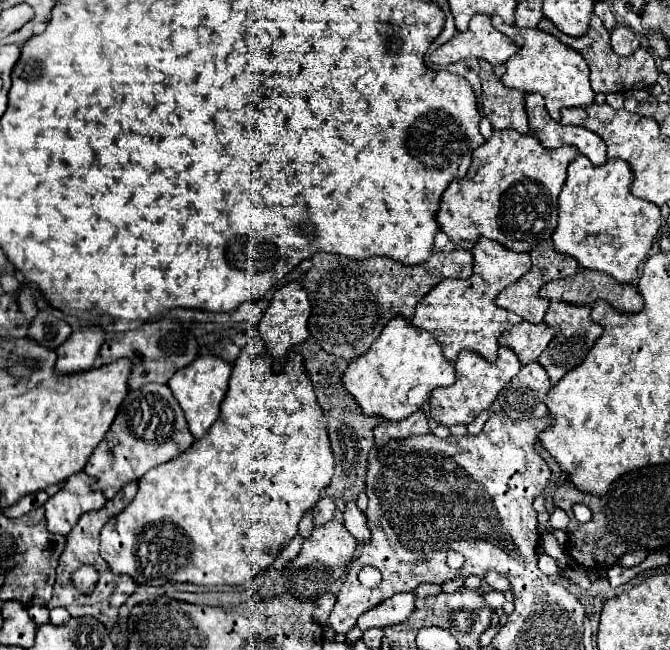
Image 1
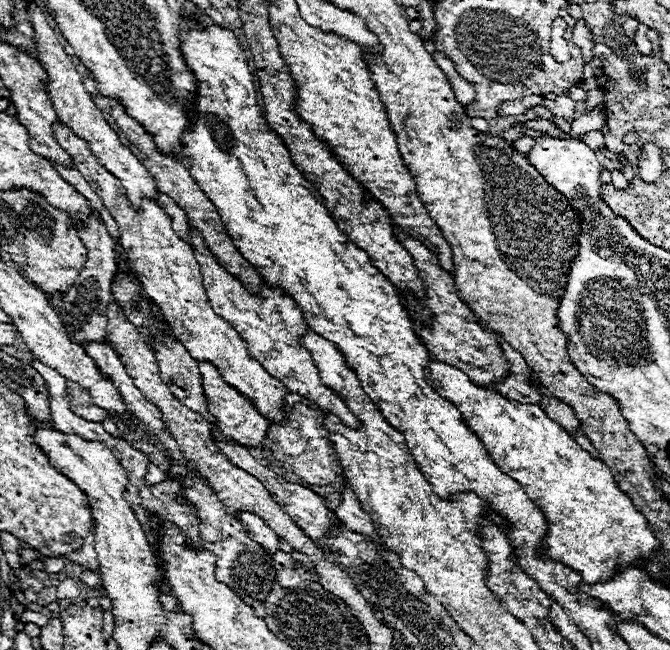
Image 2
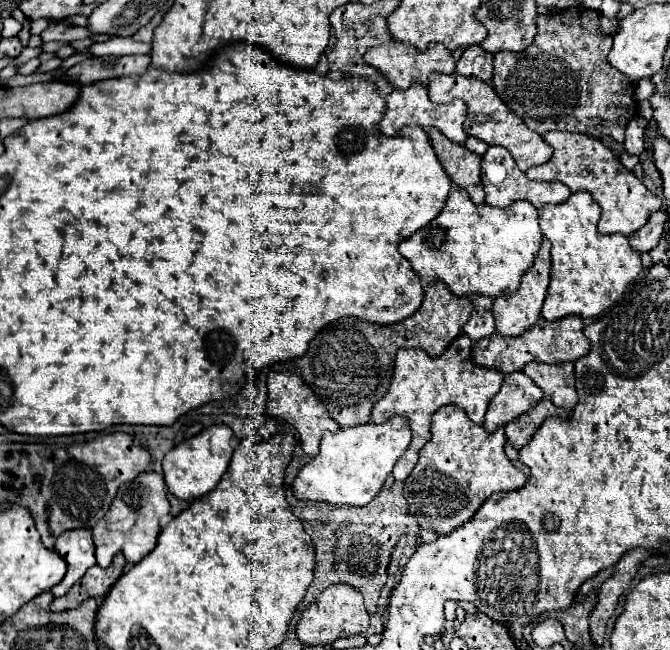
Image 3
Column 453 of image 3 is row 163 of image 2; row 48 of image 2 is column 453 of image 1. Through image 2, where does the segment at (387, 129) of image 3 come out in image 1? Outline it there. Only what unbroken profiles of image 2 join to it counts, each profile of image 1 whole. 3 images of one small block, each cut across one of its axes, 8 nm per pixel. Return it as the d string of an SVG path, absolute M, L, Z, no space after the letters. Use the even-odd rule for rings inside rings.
M476 14L476 18L470 20L466 32L456 34L452 40L430 54L430 62L438 68L444 68L458 60L482 58L492 66L498 66L504 64L514 54L514 50L516 48L512 46L512 40L500 34L490 24L488 16Z

